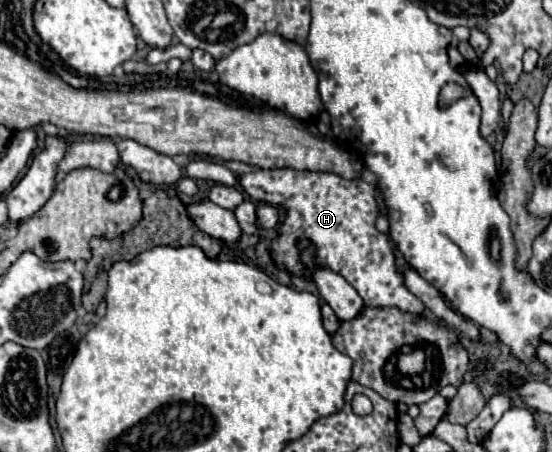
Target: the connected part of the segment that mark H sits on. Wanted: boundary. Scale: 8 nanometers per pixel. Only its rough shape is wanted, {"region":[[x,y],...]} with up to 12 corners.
{"region":[[250,172],[250,198],[284,206],[272,248],[308,272],[296,240],[366,306],[424,304],[396,272],[374,174]]}

